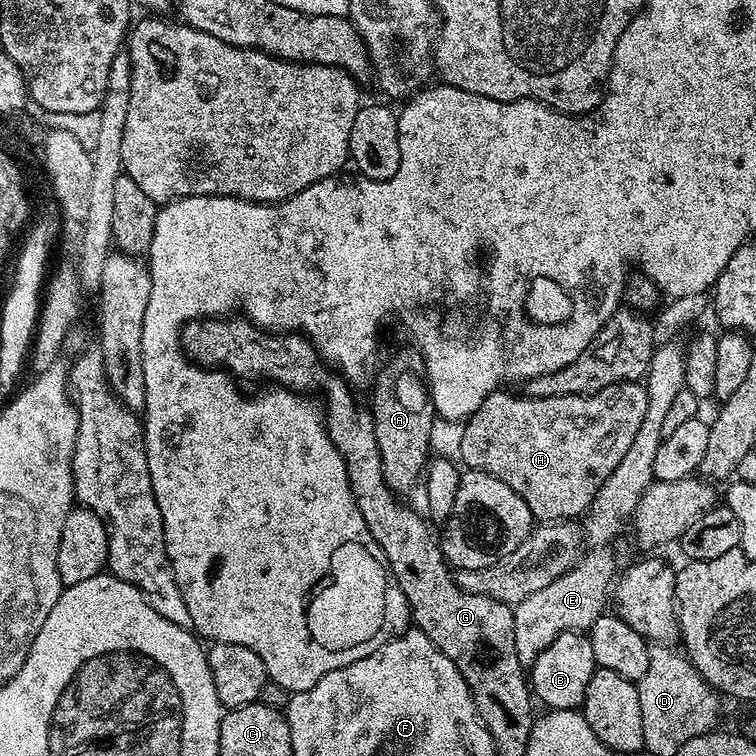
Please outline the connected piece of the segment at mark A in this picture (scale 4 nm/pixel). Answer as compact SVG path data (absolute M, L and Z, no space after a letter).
M409 346L394 353L388 365L382 368L375 373L376 385L372 388L370 403L374 438L378 438L382 458L382 474L392 492L403 494L415 488L417 491L430 459L428 447L432 444L432 427L438 424L432 393L426 383L424 356Z

